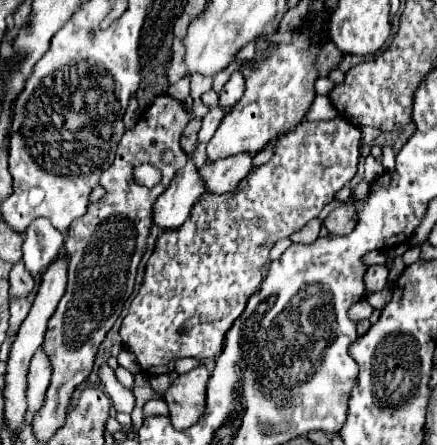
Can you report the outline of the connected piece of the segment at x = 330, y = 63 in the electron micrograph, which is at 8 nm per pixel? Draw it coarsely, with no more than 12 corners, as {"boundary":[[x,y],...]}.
{"boundary":[[331,40],[322,45],[315,68],[327,76],[339,63],[342,54]]}

